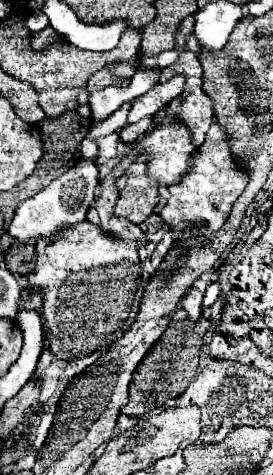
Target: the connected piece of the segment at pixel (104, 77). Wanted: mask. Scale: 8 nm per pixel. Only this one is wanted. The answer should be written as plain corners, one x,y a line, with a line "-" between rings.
108,64
100,72
92,74
90,80
88,80
88,92
96,92
96,90
102,90
106,86
122,86
122,88
126,88
130,84
130,78
118,78
116,74
112,74
114,66
116,64

